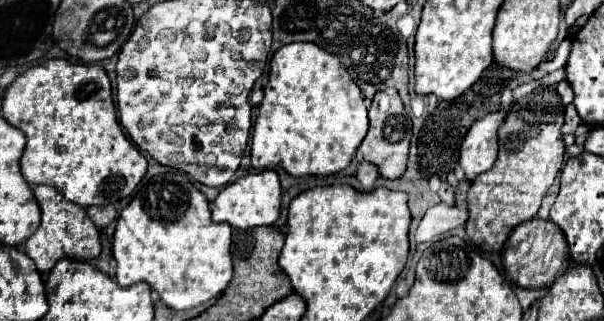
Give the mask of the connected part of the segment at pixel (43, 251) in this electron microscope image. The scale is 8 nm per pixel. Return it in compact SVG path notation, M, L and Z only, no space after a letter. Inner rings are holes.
M37 185L35 187L35 199L41 207L41 225L39 229L27 239L25 253L35 261L37 269L49 271L59 259L77 259L77 261L89 261L95 259L101 253L101 241L99 241L99 229L89 219L85 207L65 201L65 197L49 187L49 185Z

